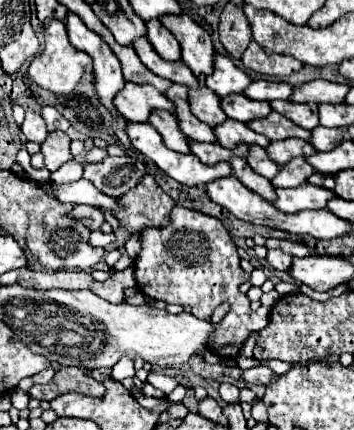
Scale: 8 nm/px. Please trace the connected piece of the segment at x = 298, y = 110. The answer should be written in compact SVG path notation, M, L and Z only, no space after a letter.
M272 100L270 102L272 108L276 112L280 112L282 116L288 116L292 122L300 124L306 130L314 130L320 122L316 116L316 108L318 104L296 104L296 102L286 102L286 100Z

